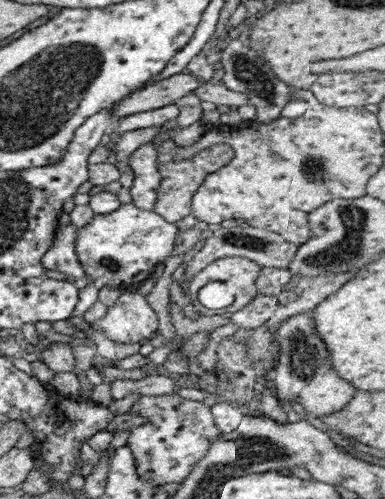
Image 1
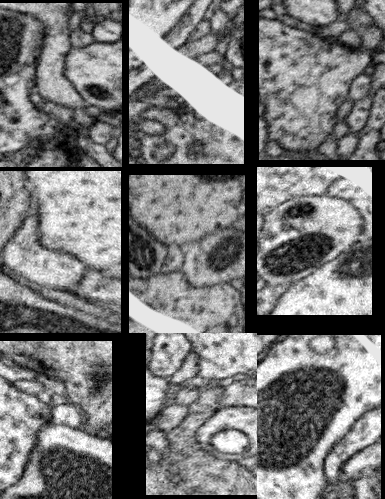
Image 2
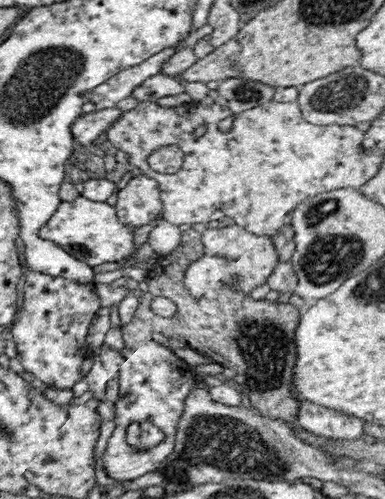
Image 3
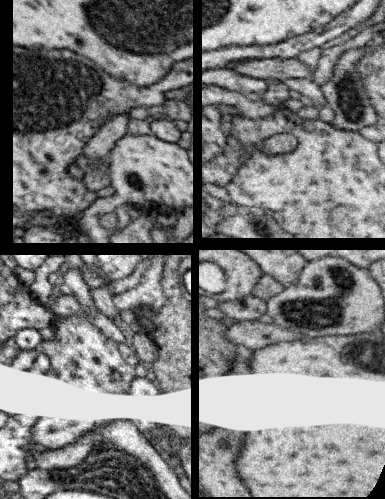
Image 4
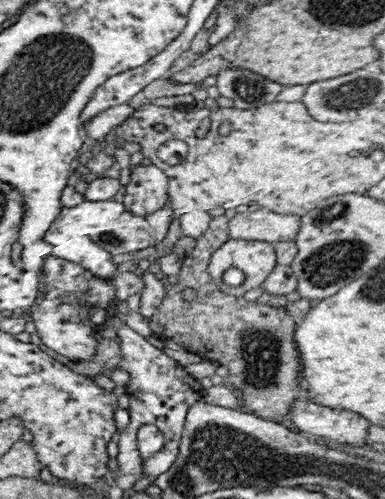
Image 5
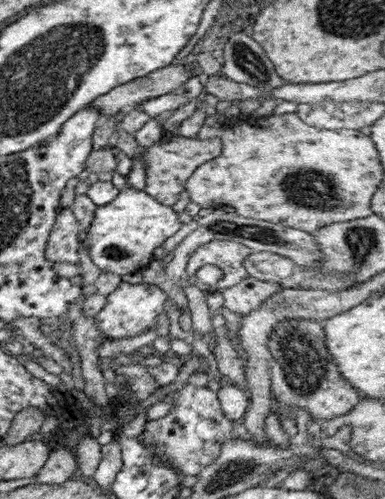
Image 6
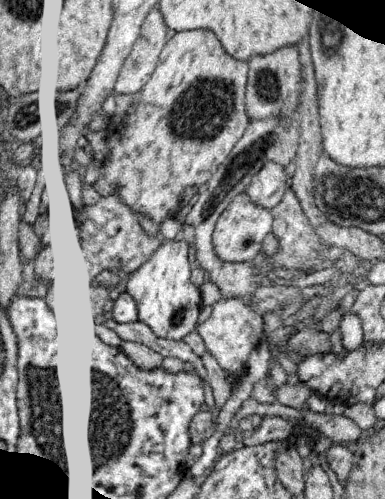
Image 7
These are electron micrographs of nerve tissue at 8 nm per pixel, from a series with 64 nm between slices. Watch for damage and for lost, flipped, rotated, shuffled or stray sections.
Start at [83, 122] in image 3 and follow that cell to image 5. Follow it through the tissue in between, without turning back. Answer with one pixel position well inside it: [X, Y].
[98, 128]

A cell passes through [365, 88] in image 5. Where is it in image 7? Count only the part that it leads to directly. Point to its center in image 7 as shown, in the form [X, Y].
[150, 44]

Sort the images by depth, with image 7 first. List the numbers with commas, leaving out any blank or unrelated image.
7, 6, 1, 4, 2, 5, 3

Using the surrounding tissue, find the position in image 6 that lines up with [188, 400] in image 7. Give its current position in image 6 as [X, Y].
[41, 299]

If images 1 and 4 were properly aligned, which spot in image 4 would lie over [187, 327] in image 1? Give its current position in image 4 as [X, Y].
[158, 295]

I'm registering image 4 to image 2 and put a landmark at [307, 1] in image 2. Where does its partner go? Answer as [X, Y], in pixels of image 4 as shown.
[39, 238]

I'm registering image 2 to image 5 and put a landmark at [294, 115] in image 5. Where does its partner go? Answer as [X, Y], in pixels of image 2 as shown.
[177, 284]

